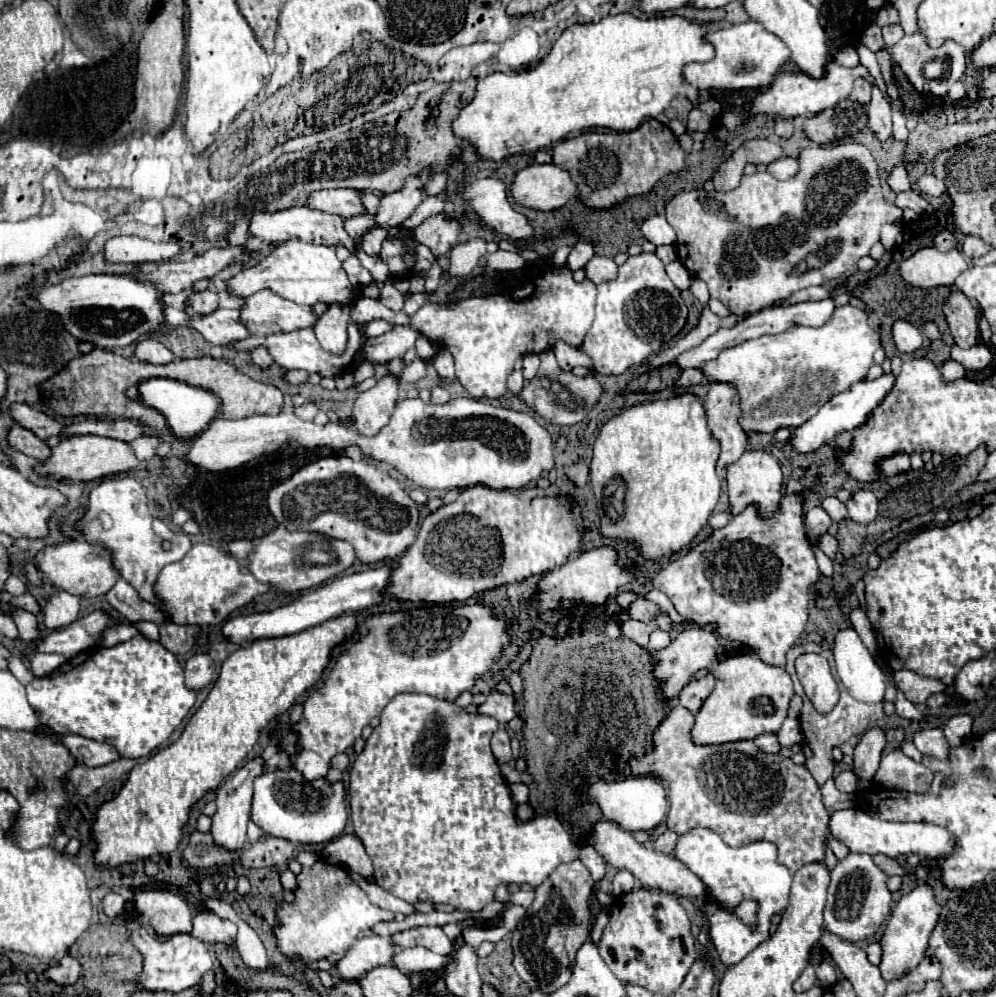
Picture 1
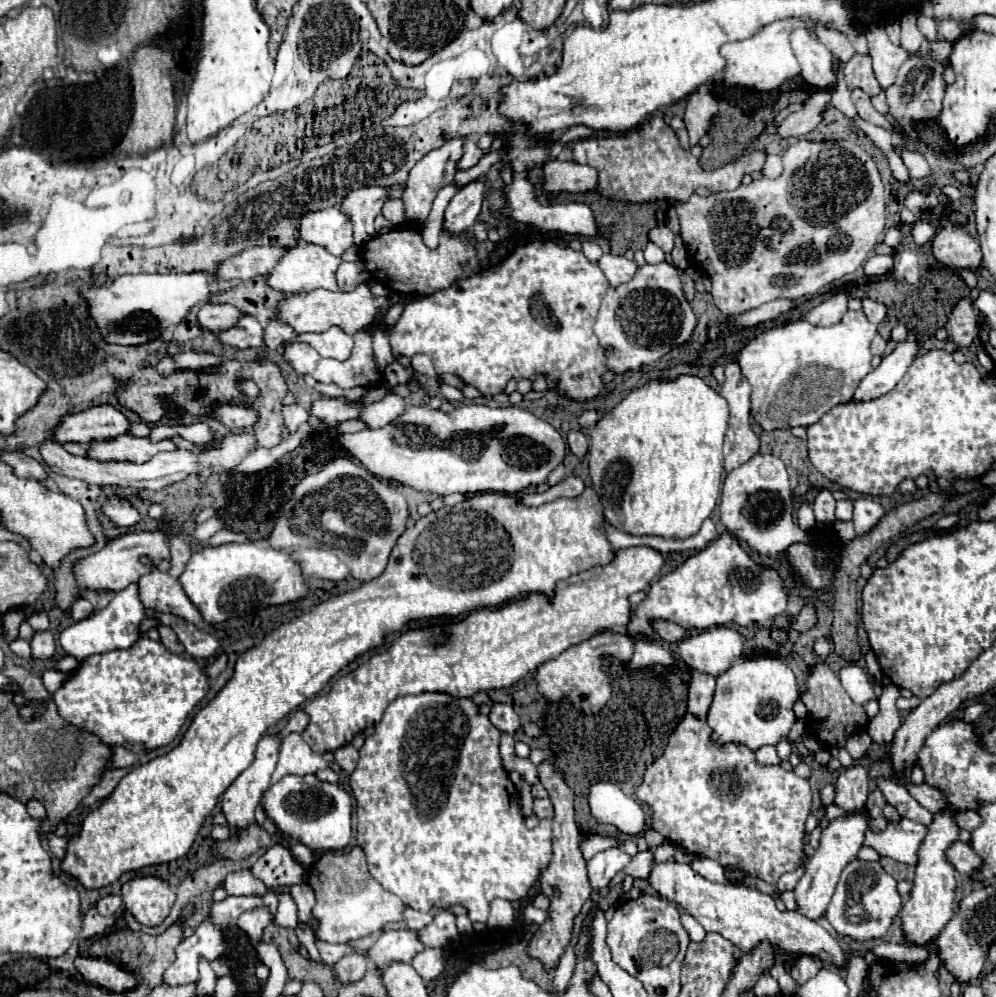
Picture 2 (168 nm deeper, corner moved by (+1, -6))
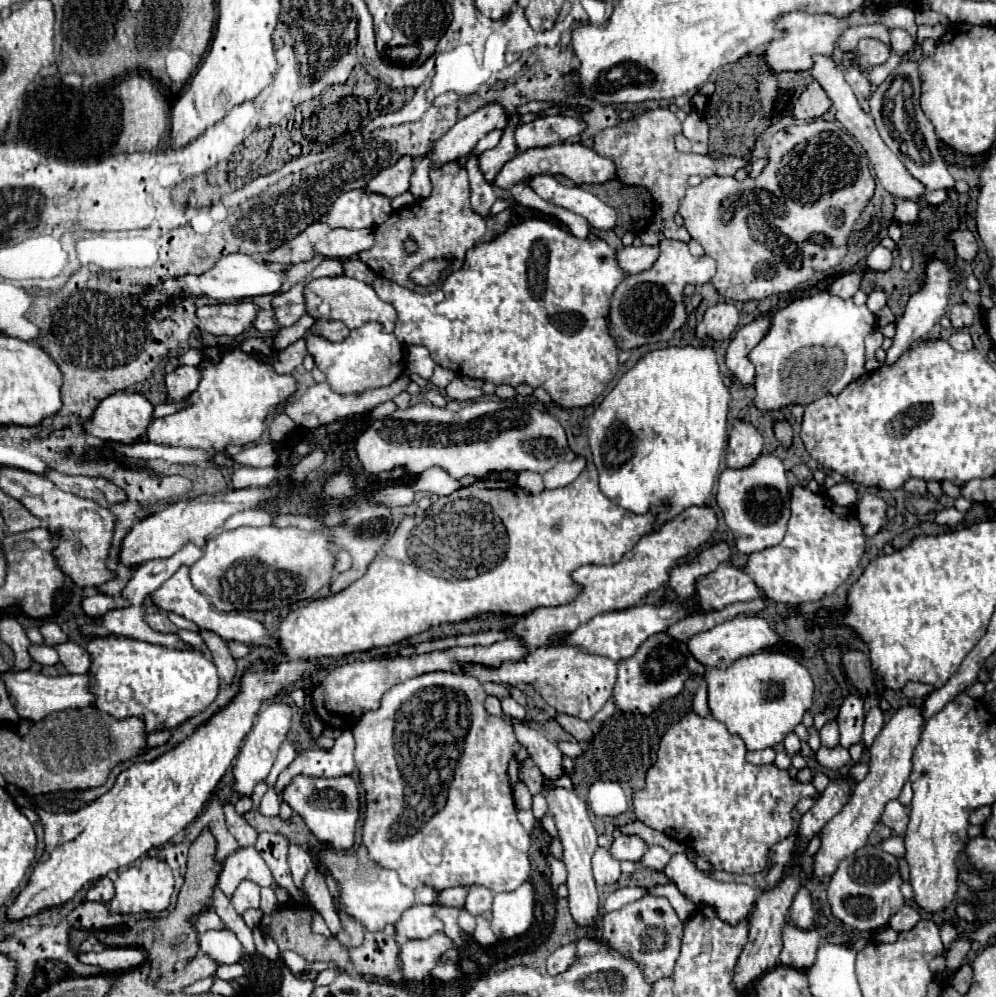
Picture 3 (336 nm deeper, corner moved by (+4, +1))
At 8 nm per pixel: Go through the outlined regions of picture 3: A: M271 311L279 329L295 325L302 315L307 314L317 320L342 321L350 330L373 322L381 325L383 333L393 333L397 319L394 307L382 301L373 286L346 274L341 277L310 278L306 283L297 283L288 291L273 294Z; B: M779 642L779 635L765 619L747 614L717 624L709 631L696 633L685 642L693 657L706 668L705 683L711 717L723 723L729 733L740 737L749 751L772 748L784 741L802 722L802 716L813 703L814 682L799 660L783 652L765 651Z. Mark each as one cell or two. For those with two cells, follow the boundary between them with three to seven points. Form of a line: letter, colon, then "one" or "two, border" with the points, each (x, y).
A: two, border (304, 283), (302, 293), (305, 313)
B: two, border (764, 650), (740, 656), (725, 668), (709, 667), (706, 669)

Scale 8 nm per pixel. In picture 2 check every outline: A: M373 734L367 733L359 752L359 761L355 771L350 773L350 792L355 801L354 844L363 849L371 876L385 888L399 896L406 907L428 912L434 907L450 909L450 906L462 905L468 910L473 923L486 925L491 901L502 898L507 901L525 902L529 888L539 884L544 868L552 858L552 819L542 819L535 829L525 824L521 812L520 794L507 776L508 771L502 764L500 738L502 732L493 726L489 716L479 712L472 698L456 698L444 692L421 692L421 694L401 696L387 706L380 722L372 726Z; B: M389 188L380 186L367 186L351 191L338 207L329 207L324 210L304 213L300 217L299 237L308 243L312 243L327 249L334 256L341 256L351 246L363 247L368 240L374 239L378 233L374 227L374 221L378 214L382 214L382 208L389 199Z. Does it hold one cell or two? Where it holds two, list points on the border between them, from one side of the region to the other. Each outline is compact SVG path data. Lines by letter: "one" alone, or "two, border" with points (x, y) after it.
A: one
B: two, border (337, 207), (351, 220), (354, 244)

